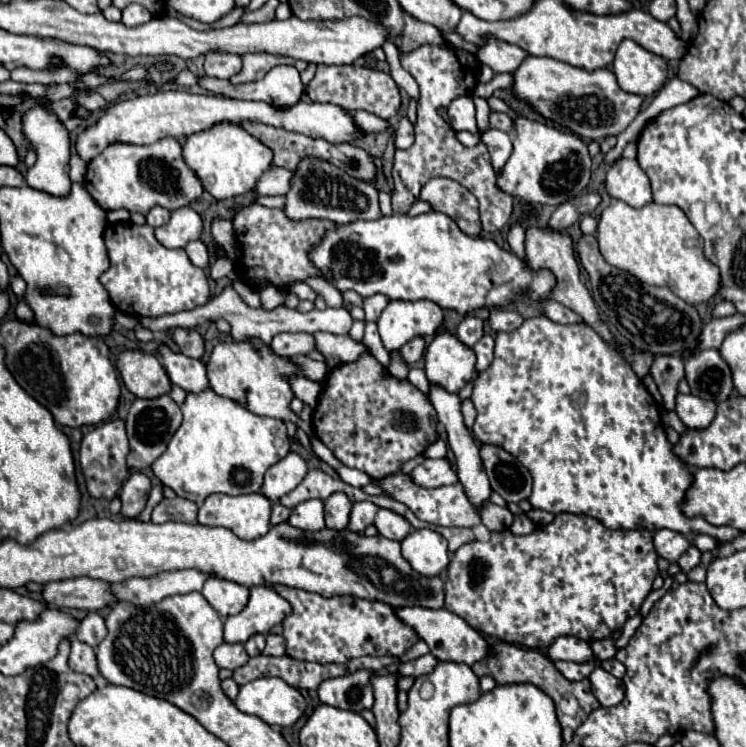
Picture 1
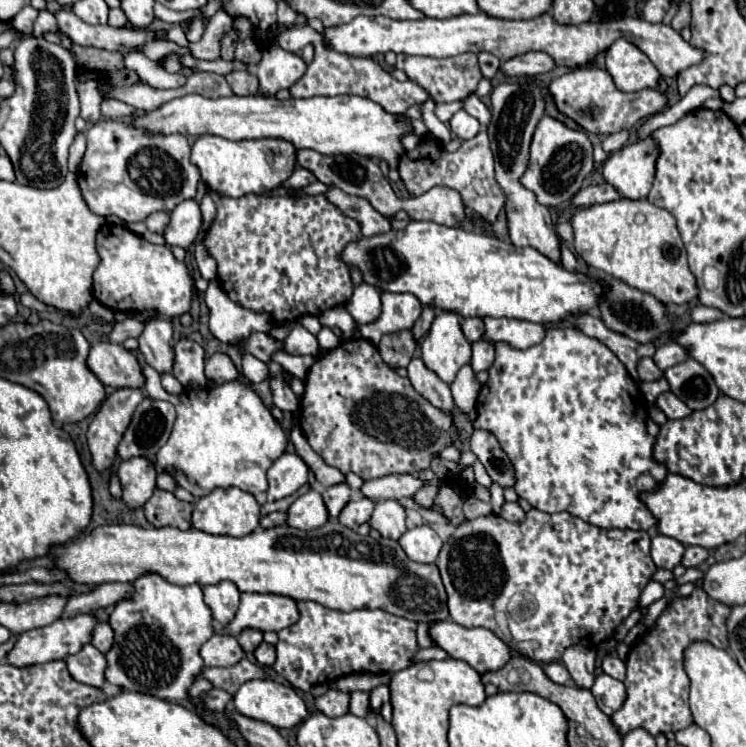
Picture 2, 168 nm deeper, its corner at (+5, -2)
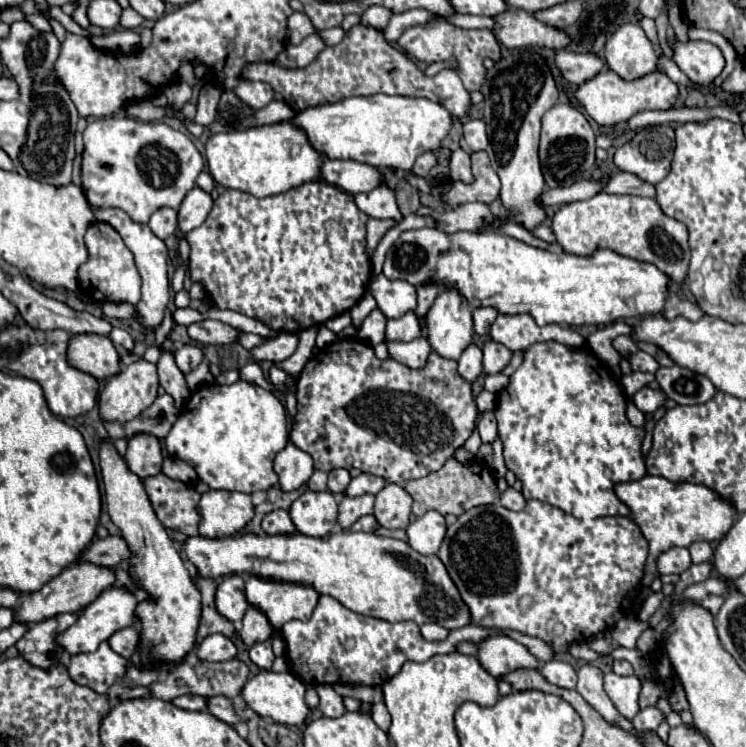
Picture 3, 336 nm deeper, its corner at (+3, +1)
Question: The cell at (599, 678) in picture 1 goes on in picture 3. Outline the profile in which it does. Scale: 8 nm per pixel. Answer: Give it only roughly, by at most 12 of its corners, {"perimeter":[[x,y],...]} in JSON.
{"perimeter":[[605,675],[605,693],[625,719],[637,715],[641,681]]}

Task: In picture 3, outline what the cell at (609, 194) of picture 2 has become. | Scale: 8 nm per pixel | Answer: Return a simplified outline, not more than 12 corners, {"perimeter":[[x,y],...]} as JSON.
{"perimeter":[[629,173],[611,175],[605,193],[653,197],[653,185]]}

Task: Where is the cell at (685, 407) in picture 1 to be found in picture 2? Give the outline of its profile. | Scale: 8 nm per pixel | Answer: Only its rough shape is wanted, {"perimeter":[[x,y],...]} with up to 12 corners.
{"perimeter":[[663,392],[651,406],[677,420],[691,410],[671,392]]}

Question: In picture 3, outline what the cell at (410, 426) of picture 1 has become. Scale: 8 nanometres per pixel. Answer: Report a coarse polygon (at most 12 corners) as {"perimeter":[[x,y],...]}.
{"perimeter":[[341,337],[297,377],[315,469],[437,471],[475,427],[457,363]]}

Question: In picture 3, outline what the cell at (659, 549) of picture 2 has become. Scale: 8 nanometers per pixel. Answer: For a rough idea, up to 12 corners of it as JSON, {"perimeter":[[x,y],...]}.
{"perimeter":[[671,547],[657,557],[657,569],[683,573],[691,565],[685,547]]}

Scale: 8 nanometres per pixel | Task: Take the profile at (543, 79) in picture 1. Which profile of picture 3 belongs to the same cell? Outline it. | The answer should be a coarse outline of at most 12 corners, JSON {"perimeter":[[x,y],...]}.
{"perimeter":[[607,69],[573,95],[597,125],[673,109],[679,89],[653,71],[623,81]]}

